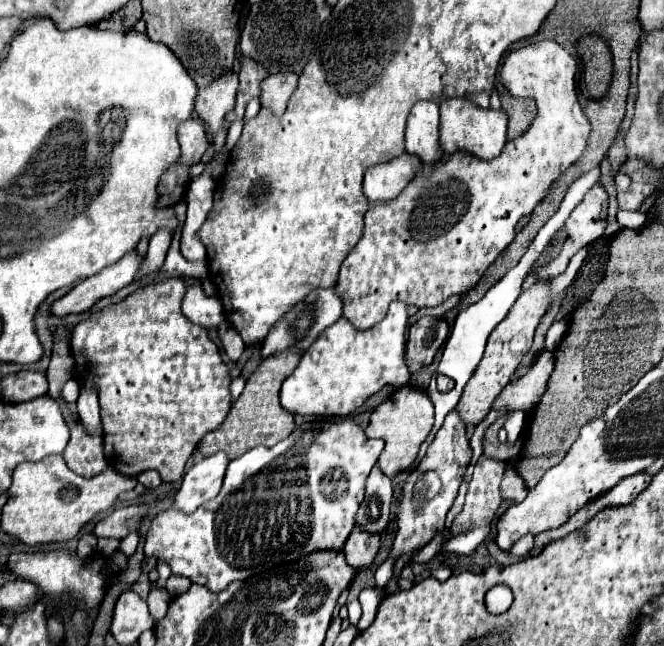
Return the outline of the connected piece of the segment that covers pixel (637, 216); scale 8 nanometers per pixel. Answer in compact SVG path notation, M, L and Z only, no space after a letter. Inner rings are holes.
M620 211L616 221L622 227L642 227L644 221L646 221L646 213L640 213L640 211Z

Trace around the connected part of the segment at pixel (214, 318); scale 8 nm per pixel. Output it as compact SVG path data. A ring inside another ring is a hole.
M200 281L186 283L186 293L182 299L182 315L192 323L202 327L218 327L224 321L224 307L220 299L208 297Z

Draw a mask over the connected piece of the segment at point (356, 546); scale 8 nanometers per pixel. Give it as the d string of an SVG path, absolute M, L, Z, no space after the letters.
M356 527L344 545L344 557L352 569L362 571L372 565L378 549L380 549L380 535L362 533Z

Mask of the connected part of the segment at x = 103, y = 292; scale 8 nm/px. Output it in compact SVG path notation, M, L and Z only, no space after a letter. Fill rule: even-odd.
M136 251L124 255L114 265L108 265L104 271L100 271L92 277L86 277L64 297L56 299L50 305L50 313L54 317L66 317L70 313L88 311L96 301L110 297L110 295L118 293L122 287L130 285L138 273L142 261L144 259Z

